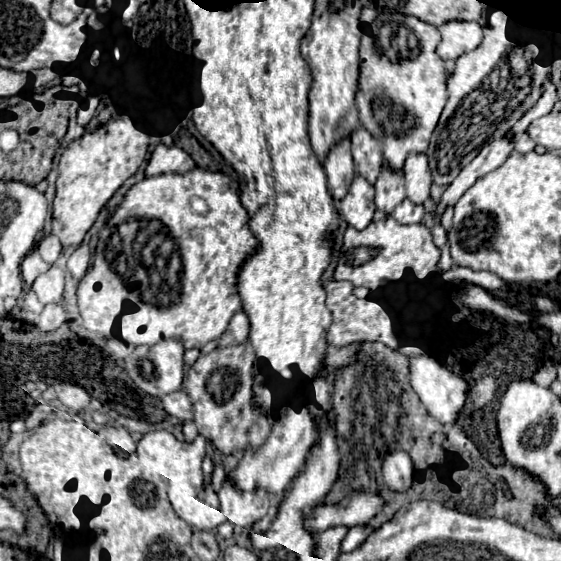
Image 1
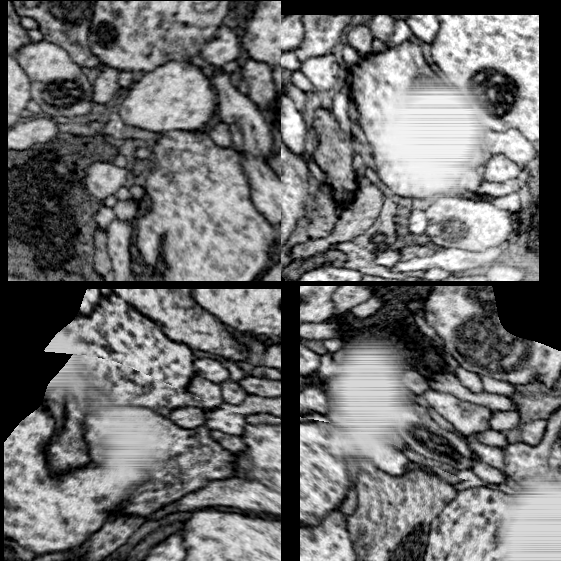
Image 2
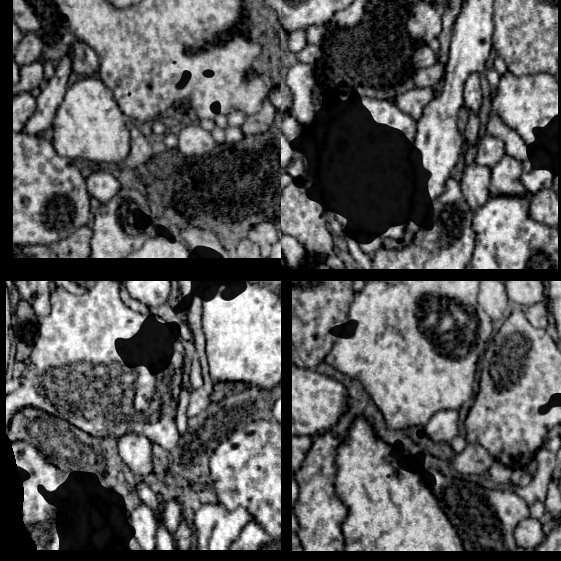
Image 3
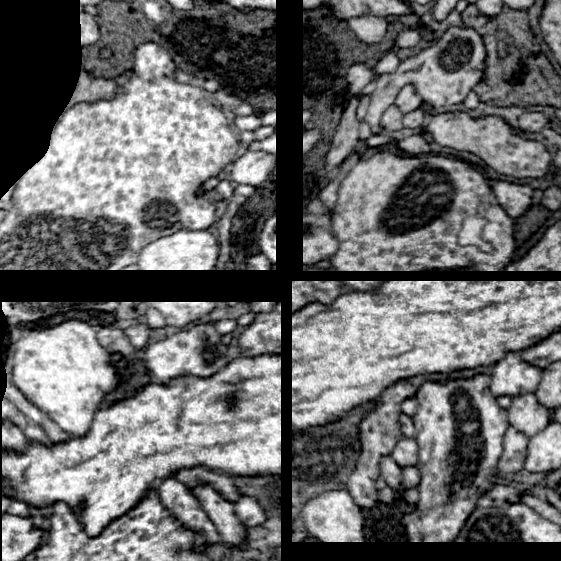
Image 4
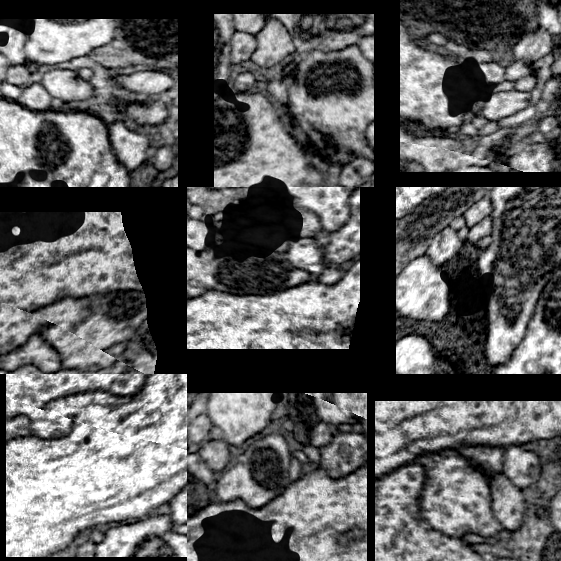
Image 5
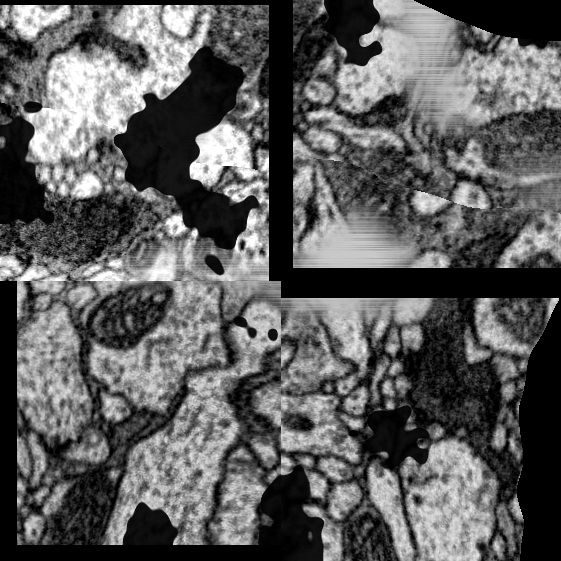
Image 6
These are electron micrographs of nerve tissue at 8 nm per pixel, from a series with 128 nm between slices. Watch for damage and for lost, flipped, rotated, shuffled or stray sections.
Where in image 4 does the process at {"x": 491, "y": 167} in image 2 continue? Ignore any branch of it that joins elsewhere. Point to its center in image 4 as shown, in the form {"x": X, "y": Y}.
{"x": 407, "y": 99}

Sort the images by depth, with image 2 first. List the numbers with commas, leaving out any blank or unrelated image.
2, 3, 6, 1, 4, 5

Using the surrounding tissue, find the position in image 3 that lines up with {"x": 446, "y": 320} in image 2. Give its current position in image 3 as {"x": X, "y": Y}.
{"x": 335, "y": 1}

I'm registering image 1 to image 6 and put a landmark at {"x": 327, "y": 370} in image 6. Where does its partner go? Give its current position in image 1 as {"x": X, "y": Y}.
{"x": 358, "y": 303}

